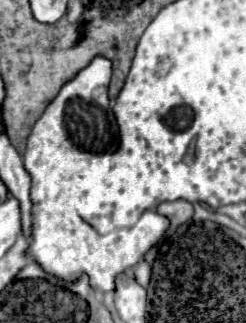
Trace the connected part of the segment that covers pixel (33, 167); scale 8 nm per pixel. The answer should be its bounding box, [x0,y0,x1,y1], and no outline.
[24,56,170,292]

